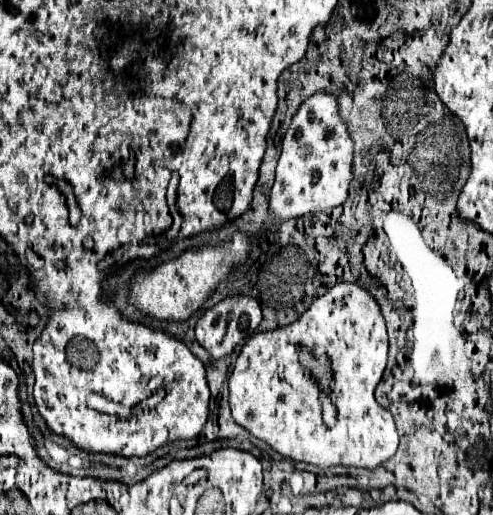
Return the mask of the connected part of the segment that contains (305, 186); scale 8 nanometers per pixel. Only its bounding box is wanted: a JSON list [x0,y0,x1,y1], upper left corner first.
[269,93,353,225]

